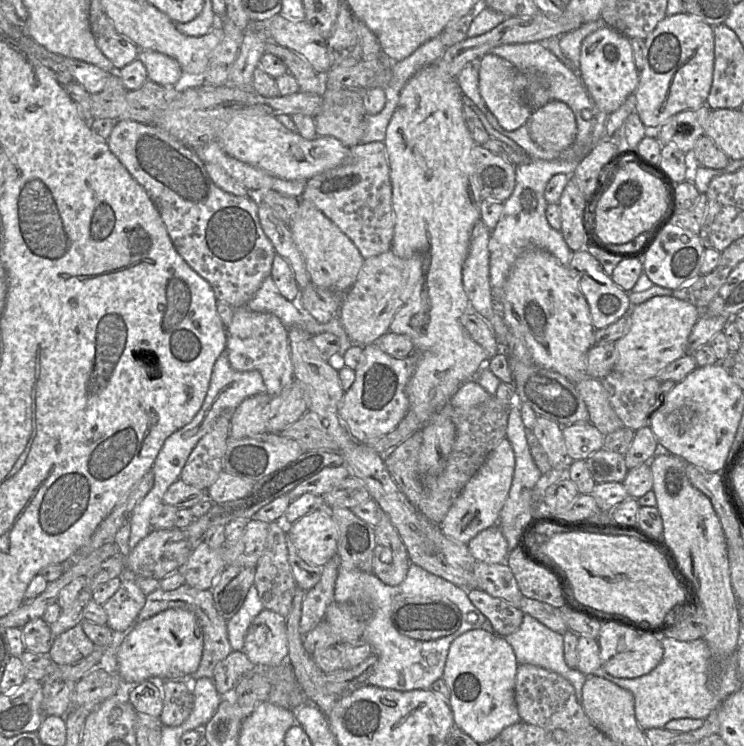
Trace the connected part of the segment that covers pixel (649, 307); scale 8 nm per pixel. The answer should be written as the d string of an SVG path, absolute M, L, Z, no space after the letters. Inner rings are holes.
M655 296L631 309L631 325L625 336L617 341L618 358L615 371L630 378L655 378L669 364L686 354L688 339L701 311L693 304L673 296Z

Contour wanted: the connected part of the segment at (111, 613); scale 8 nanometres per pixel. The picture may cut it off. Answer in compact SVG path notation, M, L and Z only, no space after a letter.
M122 576L119 589L103 605L107 615L107 626L112 631L124 631L133 627L145 605L146 594L132 577L139 576Z

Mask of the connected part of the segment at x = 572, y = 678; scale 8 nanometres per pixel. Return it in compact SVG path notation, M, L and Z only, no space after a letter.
M524 615L522 624L515 633L500 637L511 645L519 664L534 665L559 674L572 685L577 700L581 701L587 677L577 669L569 667L565 662L563 634L551 630L529 615Z

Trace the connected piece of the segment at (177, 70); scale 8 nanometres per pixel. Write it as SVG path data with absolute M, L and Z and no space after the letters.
M140 49L137 60L145 65L148 80L162 86L183 85L184 73L174 58L160 52Z

